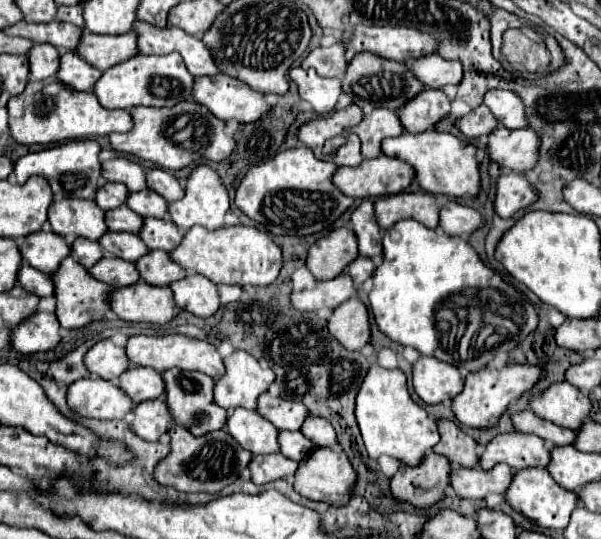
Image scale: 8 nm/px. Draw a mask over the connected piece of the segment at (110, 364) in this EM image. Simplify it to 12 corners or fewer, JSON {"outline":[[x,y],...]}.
{"outline":[[104,339],[86,353],[90,375],[116,381],[130,361]]}

